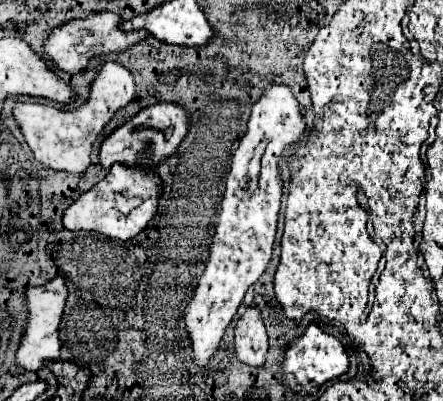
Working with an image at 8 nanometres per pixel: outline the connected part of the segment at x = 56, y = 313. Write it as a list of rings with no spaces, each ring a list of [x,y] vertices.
[[[55,277],[53,281],[27,289],[27,309],[29,309],[29,325],[25,331],[25,337],[21,339],[21,345],[17,349],[17,365],[29,371],[39,371],[43,369],[49,361],[59,359],[61,351],[61,339],[59,339],[59,323],[63,317],[67,301],[67,287],[63,277]]]

